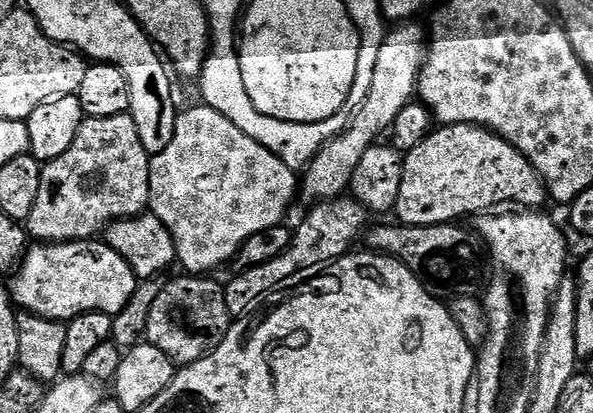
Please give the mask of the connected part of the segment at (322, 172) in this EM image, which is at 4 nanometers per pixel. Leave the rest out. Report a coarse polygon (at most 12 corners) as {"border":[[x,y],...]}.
{"border":[[390,29],[367,100],[303,171],[312,200],[342,197],[355,164],[414,101],[427,34]]}

